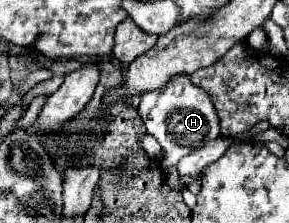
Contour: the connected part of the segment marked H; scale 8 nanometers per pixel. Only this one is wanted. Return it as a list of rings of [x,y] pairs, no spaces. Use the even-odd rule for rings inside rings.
[[[175,75],[173,79],[169,79],[165,87],[157,91],[147,91],[145,95],[141,95],[141,103],[137,111],[143,123],[147,125],[149,135],[153,135],[163,147],[163,153],[165,153],[163,171],[167,171],[171,165],[177,165],[181,157],[203,147],[207,141],[219,137],[217,111],[213,109],[213,103],[209,103],[209,95],[203,89],[195,87],[189,75]]]

